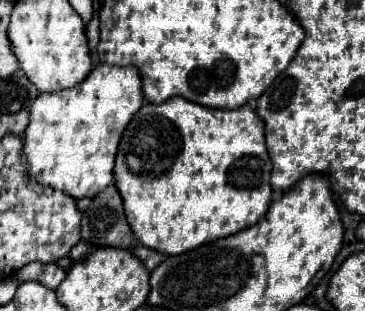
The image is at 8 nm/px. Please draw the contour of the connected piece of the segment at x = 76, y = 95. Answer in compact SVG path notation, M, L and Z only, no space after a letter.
M107 63L97 65L89 77L73 89L59 93L41 93L33 107L29 109L29 125L23 133L23 155L27 163L29 177L39 185L63 191L73 199L95 197L107 185L113 183L113 159L117 153L117 143L121 141L121 131L129 123L131 115L141 107L141 77L135 67L113 67Z

